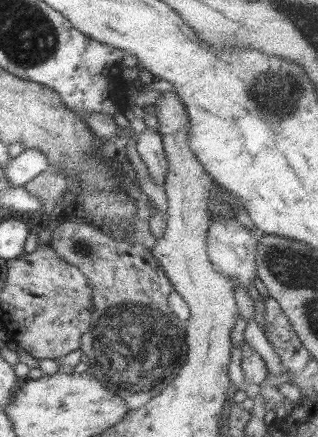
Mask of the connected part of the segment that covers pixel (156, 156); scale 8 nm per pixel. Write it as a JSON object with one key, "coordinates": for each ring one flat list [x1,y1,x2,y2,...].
{"coordinates":[[146,130,137,136,136,149,148,168,152,182,156,186,164,186,169,165,160,133,156,130]]}

